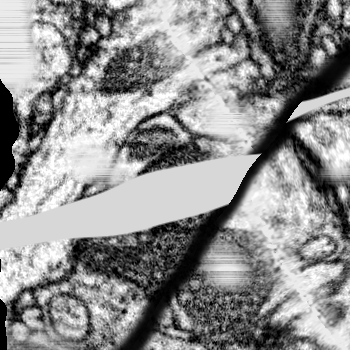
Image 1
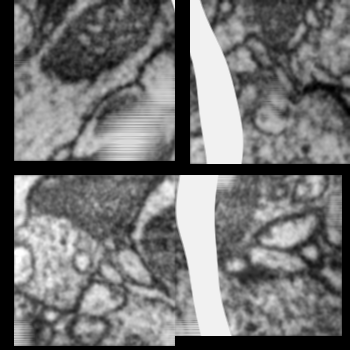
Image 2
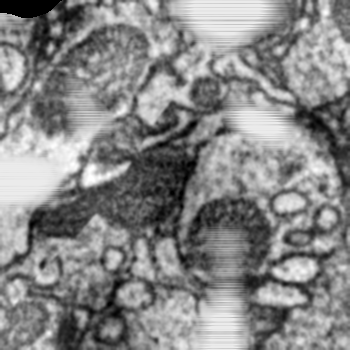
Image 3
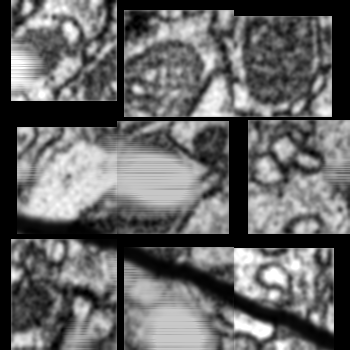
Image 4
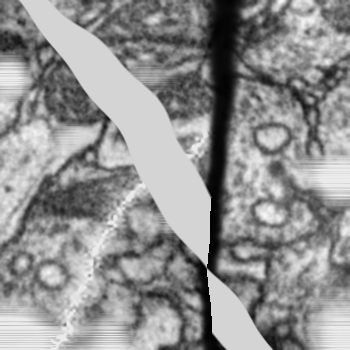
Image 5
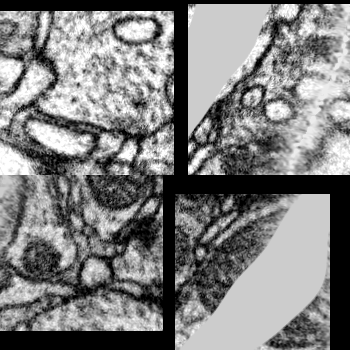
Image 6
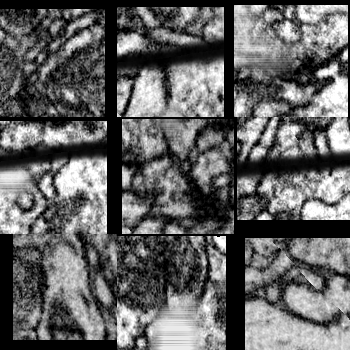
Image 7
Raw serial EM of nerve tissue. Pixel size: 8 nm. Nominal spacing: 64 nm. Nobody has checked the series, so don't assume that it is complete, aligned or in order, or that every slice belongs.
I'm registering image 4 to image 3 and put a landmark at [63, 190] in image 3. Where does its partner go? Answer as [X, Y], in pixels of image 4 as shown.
[105, 202]

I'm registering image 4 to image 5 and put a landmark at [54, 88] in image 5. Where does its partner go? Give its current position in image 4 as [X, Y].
[93, 88]

